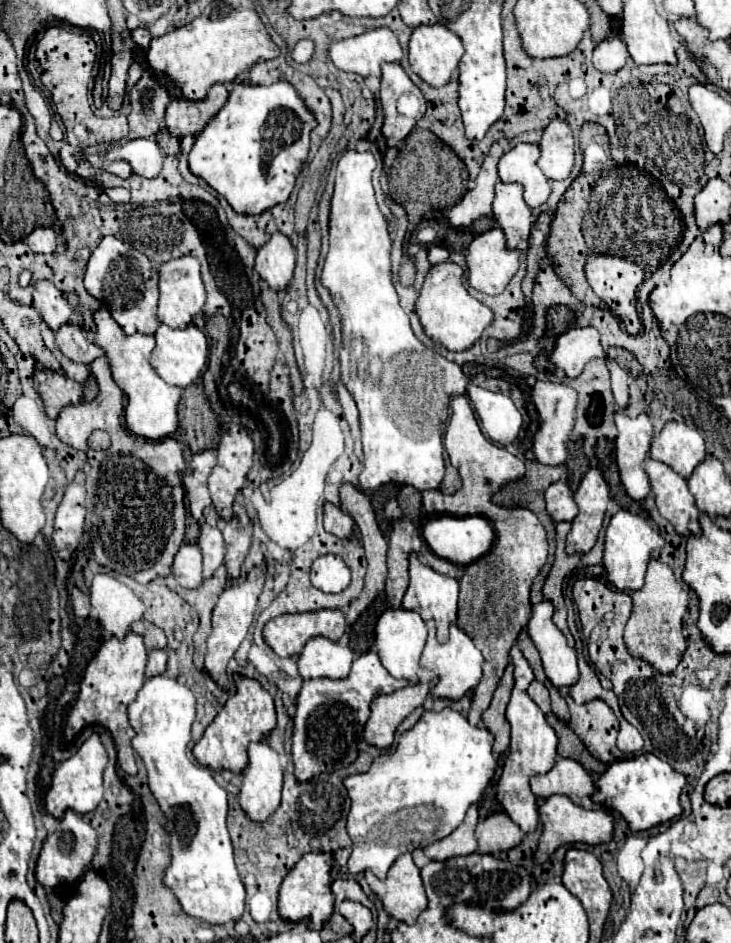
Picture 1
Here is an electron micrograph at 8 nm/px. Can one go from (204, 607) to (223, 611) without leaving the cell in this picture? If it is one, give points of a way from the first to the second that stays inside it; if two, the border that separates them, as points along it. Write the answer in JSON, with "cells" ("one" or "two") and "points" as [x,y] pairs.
{"cells":"two","points":[[204,670],[206,640],[211,632],[212,612],[214,611],[214,606],[218,603],[220,594],[229,584]]}

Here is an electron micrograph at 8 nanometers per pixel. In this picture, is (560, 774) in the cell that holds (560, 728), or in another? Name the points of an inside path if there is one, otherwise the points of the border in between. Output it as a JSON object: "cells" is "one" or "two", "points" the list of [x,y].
{"cells":"two","points":[[557,757],[571,758],[572,760],[575,760],[576,762],[578,762],[578,764],[581,764],[595,778]]}

